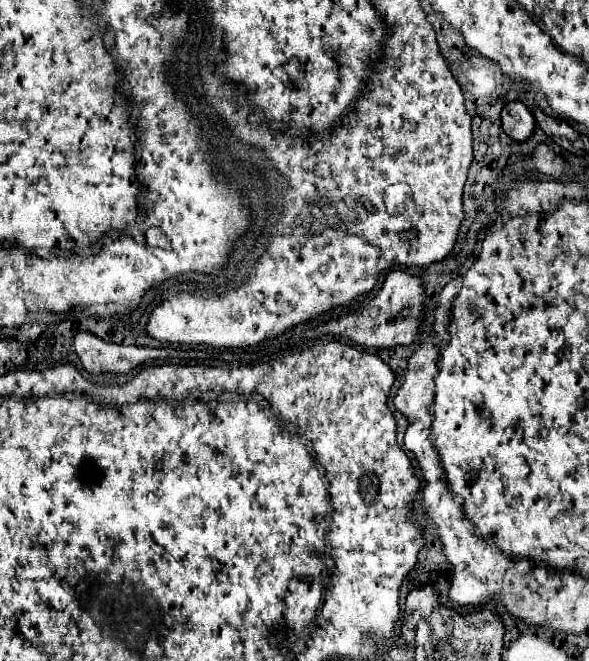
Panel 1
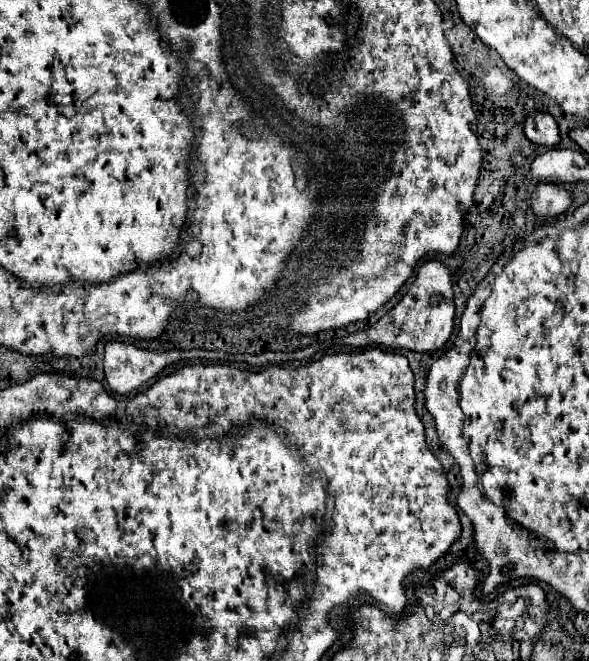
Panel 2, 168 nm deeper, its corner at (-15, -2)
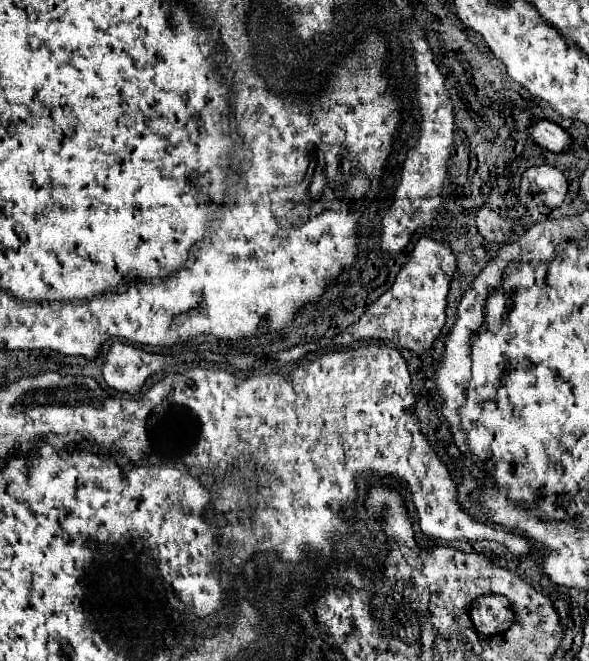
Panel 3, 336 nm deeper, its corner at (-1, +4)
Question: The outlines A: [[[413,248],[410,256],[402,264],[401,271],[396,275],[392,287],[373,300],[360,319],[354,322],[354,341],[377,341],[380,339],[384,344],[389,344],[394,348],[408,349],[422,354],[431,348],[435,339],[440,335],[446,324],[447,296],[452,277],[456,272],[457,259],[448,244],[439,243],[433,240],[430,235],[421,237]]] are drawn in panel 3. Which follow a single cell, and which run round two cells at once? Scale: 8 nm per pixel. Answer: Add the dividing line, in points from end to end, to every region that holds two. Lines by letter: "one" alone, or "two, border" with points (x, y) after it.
A: one

